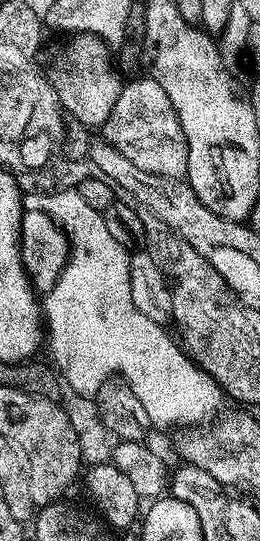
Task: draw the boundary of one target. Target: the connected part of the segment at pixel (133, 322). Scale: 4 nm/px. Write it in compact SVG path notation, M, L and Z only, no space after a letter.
M74 187L60 189L57 193L25 194L24 205L26 209L44 211L44 215L54 220L70 239L70 258L52 291L44 297L48 349L50 345L50 353L55 361L53 364L61 380L70 383L80 395L93 398L109 377L125 375L125 381L132 387L132 391L136 391L136 399L144 403L144 411L148 411L148 419L155 430L174 429L177 425L198 427L194 425L202 425L210 420L213 422L219 416L218 408L224 402L222 390L186 354L181 344L171 334L171 338L166 334L167 330L163 326L152 323L148 315L140 315L140 311L136 311L136 303L132 303L132 291L128 287L130 253L120 243L116 243L116 239L112 239L104 214L96 211L96 207L88 207L88 203L80 199Z

